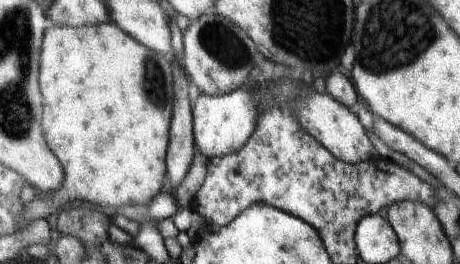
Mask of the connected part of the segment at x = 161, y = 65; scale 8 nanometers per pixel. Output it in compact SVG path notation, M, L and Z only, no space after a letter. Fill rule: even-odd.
M112 22L102 23L100 26L92 27L64 27L53 24L47 30L44 37L44 58L40 58L40 86L44 86L44 138L48 148L59 159L60 166L63 167L63 185L57 191L48 195L48 198L38 199L35 197L27 204L24 204L23 213L28 220L37 218L47 218L54 214L56 210L66 207L73 200L84 200L92 202L98 206L146 206L154 196L162 190L164 186L164 176L166 176L166 165L168 152L168 128L172 120L173 113L173 74L171 62L173 52L160 54L152 50L151 47L144 46L136 39L133 39L127 31L123 31Z

